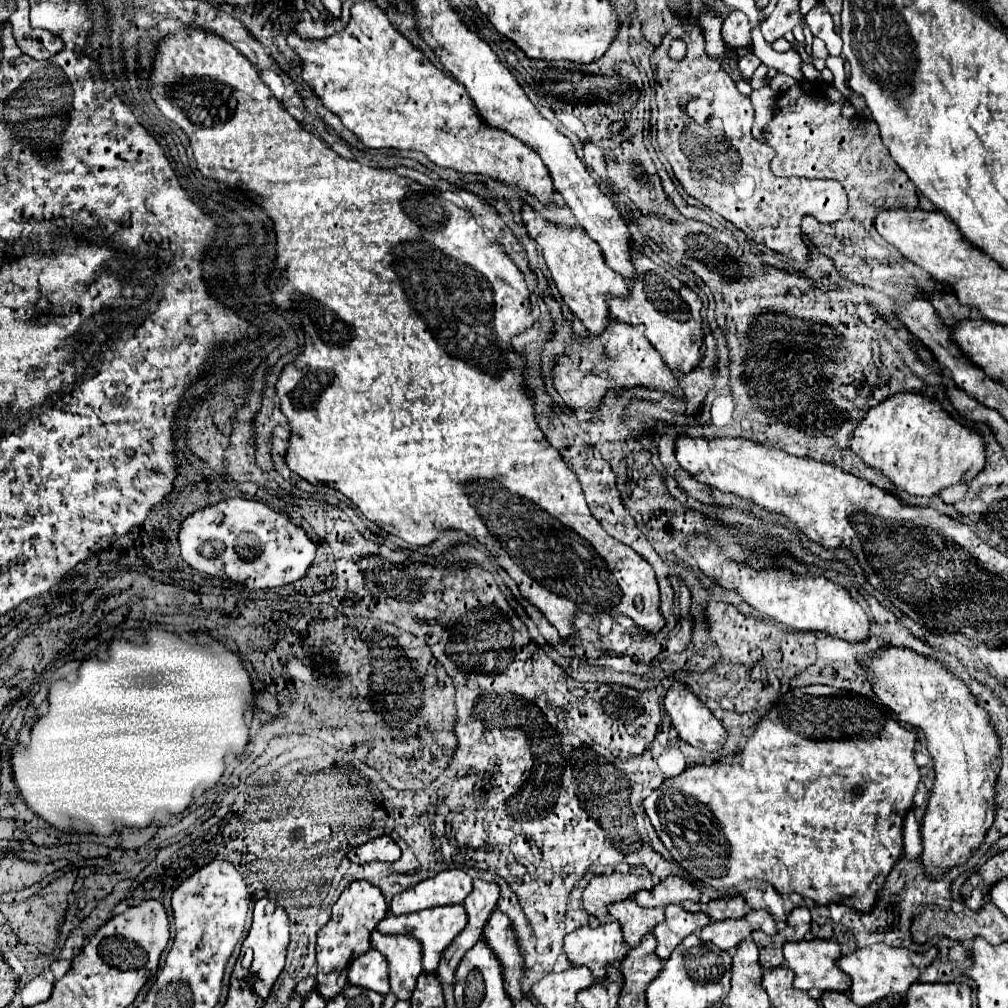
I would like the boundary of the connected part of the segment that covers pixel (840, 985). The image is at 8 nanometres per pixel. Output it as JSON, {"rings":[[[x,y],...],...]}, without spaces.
{"rings":[[[803,940],[803,942],[789,942],[783,948],[785,952],[785,962],[787,966],[795,972],[795,982],[793,986],[797,986],[799,990],[837,990],[837,992],[847,992],[851,988],[851,980],[849,976],[837,966],[837,960],[841,956],[841,946],[833,940]]]}

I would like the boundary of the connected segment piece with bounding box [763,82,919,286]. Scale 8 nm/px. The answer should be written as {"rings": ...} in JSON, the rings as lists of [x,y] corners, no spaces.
{"rings":[[[799,82],[787,92],[779,92],[773,120],[763,130],[763,136],[775,150],[775,158],[771,160],[771,172],[775,176],[831,178],[841,182],[845,188],[849,196],[847,214],[839,222],[831,224],[821,224],[813,216],[805,216],[801,232],[821,254],[833,260],[837,272],[845,280],[863,286],[859,274],[869,274],[877,262],[893,256],[893,250],[899,252],[895,246],[885,244],[885,240],[877,234],[877,214],[893,208],[917,210],[919,198],[915,184],[909,176],[905,176],[905,172],[889,156],[889,150],[883,146],[877,124],[869,120],[843,118],[843,102],[843,94],[833,84]]]}

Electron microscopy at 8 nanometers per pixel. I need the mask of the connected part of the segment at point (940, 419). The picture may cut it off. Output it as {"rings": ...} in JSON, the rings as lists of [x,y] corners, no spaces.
{"rings":[[[899,392],[877,406],[869,408],[861,424],[857,426],[851,450],[871,468],[881,470],[897,488],[903,488],[909,494],[915,496],[935,496],[943,488],[957,484],[957,482],[969,482],[973,480],[985,466],[985,442],[979,432],[975,432],[969,426],[959,424],[937,400],[931,400],[917,392]]]}

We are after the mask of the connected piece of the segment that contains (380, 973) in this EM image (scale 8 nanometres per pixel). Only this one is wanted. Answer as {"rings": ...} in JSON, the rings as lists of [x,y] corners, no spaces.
{"rings":[[[369,950],[361,958],[353,960],[349,966],[349,982],[375,990],[379,994],[389,994],[389,966],[385,956],[377,950]]]}

